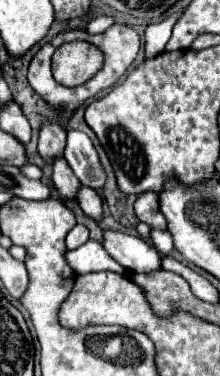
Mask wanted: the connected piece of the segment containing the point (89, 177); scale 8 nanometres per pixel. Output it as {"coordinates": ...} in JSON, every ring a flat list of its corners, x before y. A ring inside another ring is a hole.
{"coordinates":[[68,130,66,152,64,158,68,160,70,168,78,176,78,180,88,188,102,188,106,182,106,174,100,166,96,148,92,140,78,130]]}

